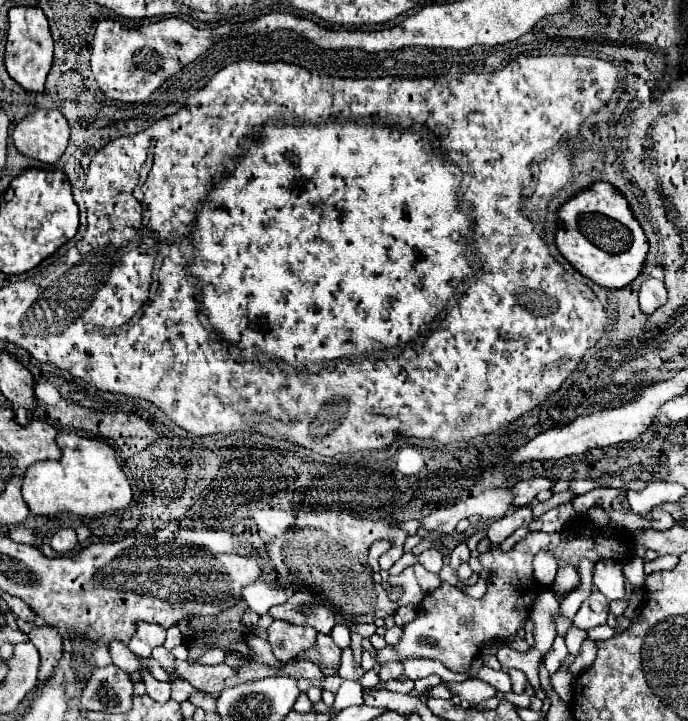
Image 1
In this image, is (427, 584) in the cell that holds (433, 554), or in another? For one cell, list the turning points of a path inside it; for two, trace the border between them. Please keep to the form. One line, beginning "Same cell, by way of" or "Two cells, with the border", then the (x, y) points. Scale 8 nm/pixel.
Two cells, with the border (418, 563), (421, 563), (425, 570), (428, 570), (429, 572), (434, 572), (435, 574), (439, 575)

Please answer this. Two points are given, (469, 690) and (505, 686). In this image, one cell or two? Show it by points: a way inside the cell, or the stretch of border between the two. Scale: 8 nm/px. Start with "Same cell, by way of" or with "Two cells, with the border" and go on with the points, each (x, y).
Two cells, with the border (478, 677), (478, 679), (484, 680), (485, 682), (491, 684), (491, 686), (494, 686), (498, 690), (499, 695)

